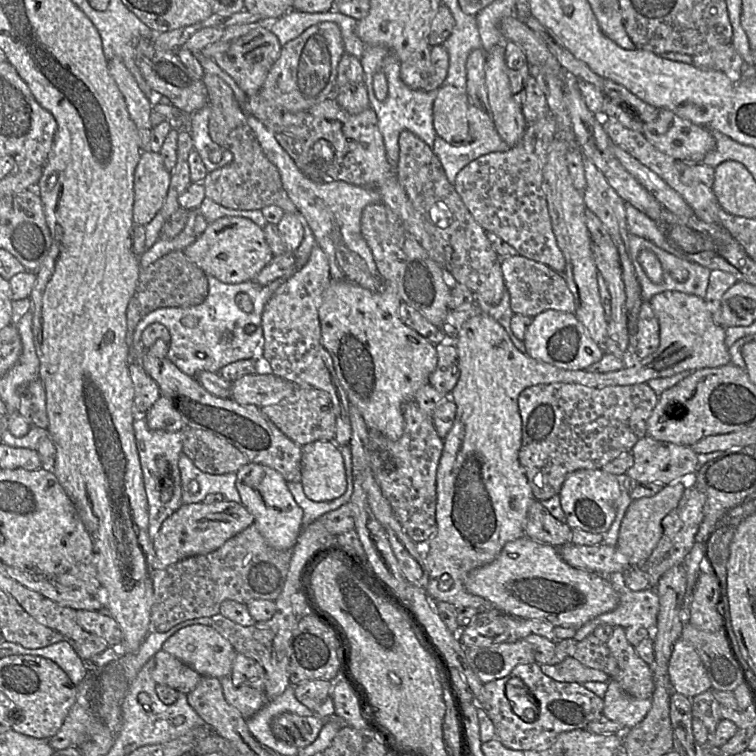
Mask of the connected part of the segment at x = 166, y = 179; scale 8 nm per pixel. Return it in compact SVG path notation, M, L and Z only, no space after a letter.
M142 151L134 172L133 221L135 224L147 225L160 212L170 185L171 174L164 167L160 153Z

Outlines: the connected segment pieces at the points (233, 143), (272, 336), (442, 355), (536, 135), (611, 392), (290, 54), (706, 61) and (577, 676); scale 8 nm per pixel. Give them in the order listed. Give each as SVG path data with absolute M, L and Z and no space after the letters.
M205 72L202 81L207 88L211 107L208 122L210 138L233 154L229 164L209 172L204 178L202 185L206 197L221 206L235 210L261 210L266 206L277 206L284 212L298 213L282 185L278 169L264 154L247 123L247 114L235 99L233 91L220 77L212 73Z
M316 245L307 263L284 280L264 307L261 322L264 338L263 355L270 363L274 375L292 382L296 387L314 387L327 393L335 415L336 430L333 442L337 446L344 446L349 444L351 437L350 403L336 376L331 355L322 344L318 313L321 298L330 281L328 258L320 246Z
M435 345L437 366L429 377L429 383L440 393L450 395L459 379L458 353L455 346Z
M548 114L528 125L522 139L508 151L490 153L466 165L457 174L453 185L474 219L486 232L501 238L515 248L520 256L563 273L566 262L553 232L543 190L543 170L556 131L556 121Z
M575 383L539 384L524 389L518 397L522 419L522 444L519 462L533 496L539 501L559 495L566 477L579 469L599 469L623 453L630 452L638 440L647 435L647 421L659 396L647 385L593 388Z
M321 22L313 25L297 38L282 46L279 58L271 67L259 94L269 105L288 112L307 110L328 98L335 98L337 68L345 53L341 30L337 24Z
M732 44L716 47L692 56L692 65L724 72L732 80L738 80L744 67L744 60Z
M568 656L556 665L542 664L540 669L546 676L558 682L582 684L589 681L609 682L611 680L610 676L605 672L589 668L573 656Z

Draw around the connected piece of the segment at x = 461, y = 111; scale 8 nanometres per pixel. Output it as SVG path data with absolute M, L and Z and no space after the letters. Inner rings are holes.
M443 84L438 89L433 106L433 126L437 135L447 143L459 146L468 142L470 134L467 111L470 103L467 94L455 86Z

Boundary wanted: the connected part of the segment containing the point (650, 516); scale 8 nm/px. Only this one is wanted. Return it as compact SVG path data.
M674 481L665 485L654 496L634 499L629 505L619 529L617 548L627 557L632 566L644 567L645 569L646 561L663 534L662 520L678 505L688 481Z

